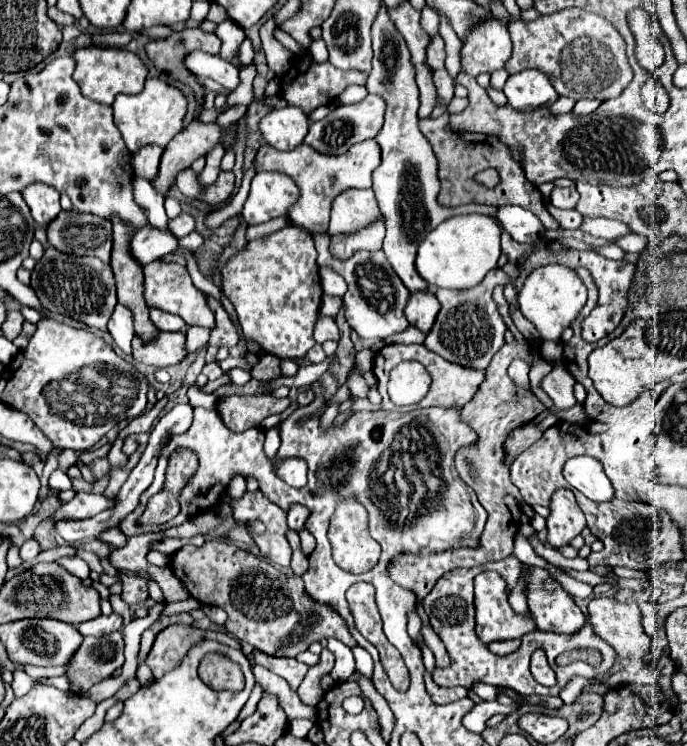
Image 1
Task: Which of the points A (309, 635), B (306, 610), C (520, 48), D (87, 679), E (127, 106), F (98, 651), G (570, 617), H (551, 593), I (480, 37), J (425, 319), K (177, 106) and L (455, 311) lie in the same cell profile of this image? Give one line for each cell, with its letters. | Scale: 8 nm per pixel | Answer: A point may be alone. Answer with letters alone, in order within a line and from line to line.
A B
C
D F
E K
G H
I
J
L

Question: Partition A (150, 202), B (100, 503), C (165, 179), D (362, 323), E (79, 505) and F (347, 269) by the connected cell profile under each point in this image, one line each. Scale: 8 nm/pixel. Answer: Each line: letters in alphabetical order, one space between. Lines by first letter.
A
B E
C
D F

